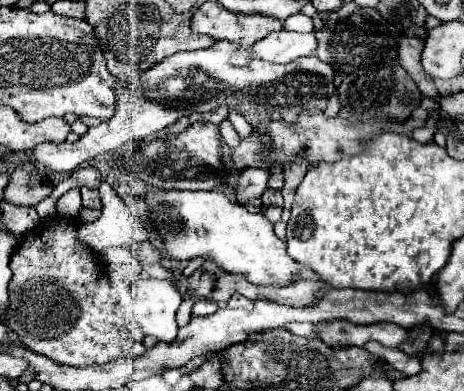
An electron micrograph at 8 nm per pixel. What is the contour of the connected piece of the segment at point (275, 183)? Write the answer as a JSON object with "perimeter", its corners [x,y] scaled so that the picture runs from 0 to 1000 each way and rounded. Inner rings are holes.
{"perimeter":[[[591,425],[582,440],[582,455],[575,468],[575,478],[591,486],[606,486],[612,473],[612,448],[599,425]]]}

